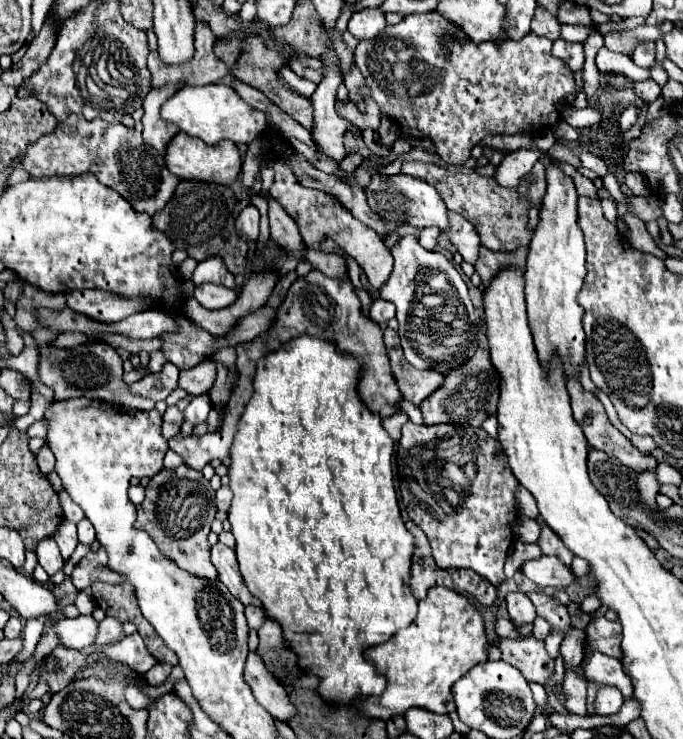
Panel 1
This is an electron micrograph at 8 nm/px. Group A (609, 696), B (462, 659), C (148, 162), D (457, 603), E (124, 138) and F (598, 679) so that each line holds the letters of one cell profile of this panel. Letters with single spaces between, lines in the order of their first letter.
A
B D
C E
F

